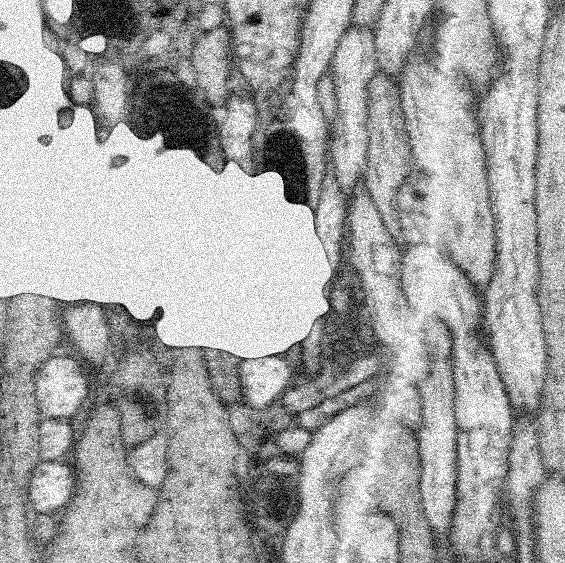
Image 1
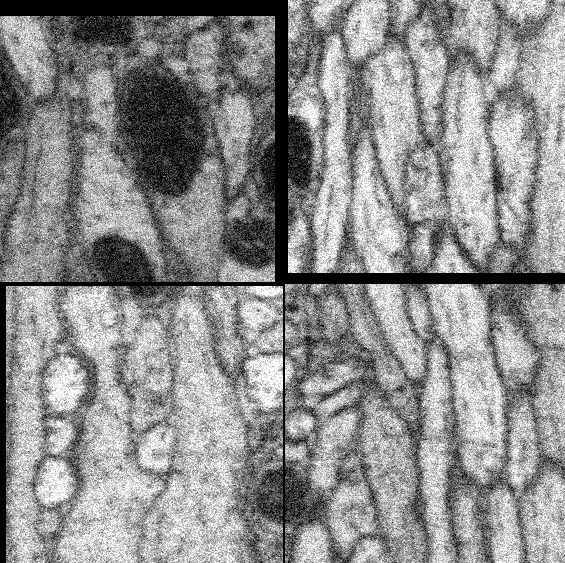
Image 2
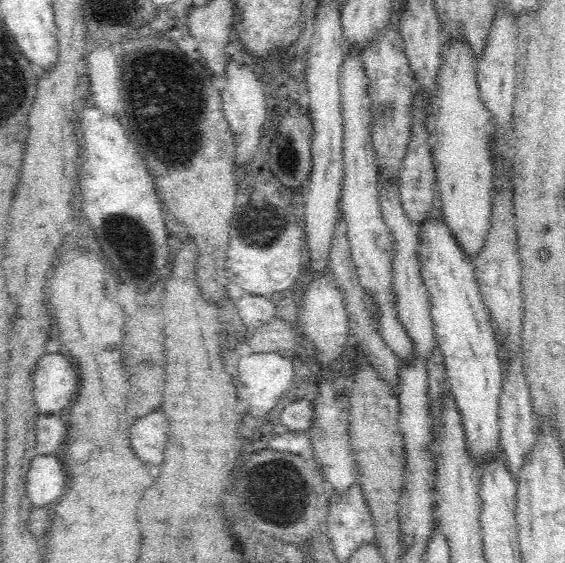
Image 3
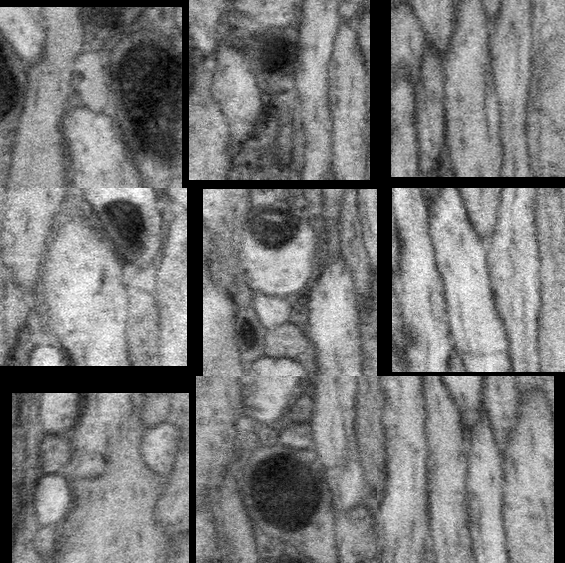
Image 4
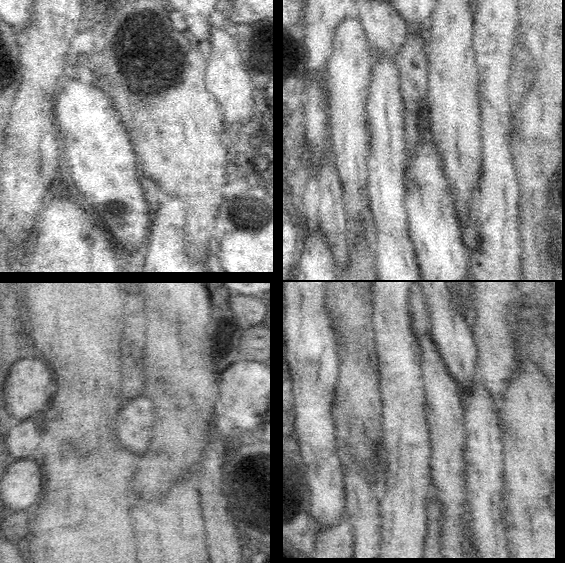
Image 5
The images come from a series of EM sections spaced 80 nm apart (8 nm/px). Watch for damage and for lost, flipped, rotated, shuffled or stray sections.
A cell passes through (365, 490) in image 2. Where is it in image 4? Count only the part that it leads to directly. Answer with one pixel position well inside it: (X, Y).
(357, 534)

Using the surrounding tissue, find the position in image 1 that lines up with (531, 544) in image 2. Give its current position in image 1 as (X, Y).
(531, 533)

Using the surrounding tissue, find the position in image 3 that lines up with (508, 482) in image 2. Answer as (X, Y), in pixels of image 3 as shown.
(506, 480)

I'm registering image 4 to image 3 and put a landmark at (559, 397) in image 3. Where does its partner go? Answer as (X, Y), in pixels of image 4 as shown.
(548, 397)

